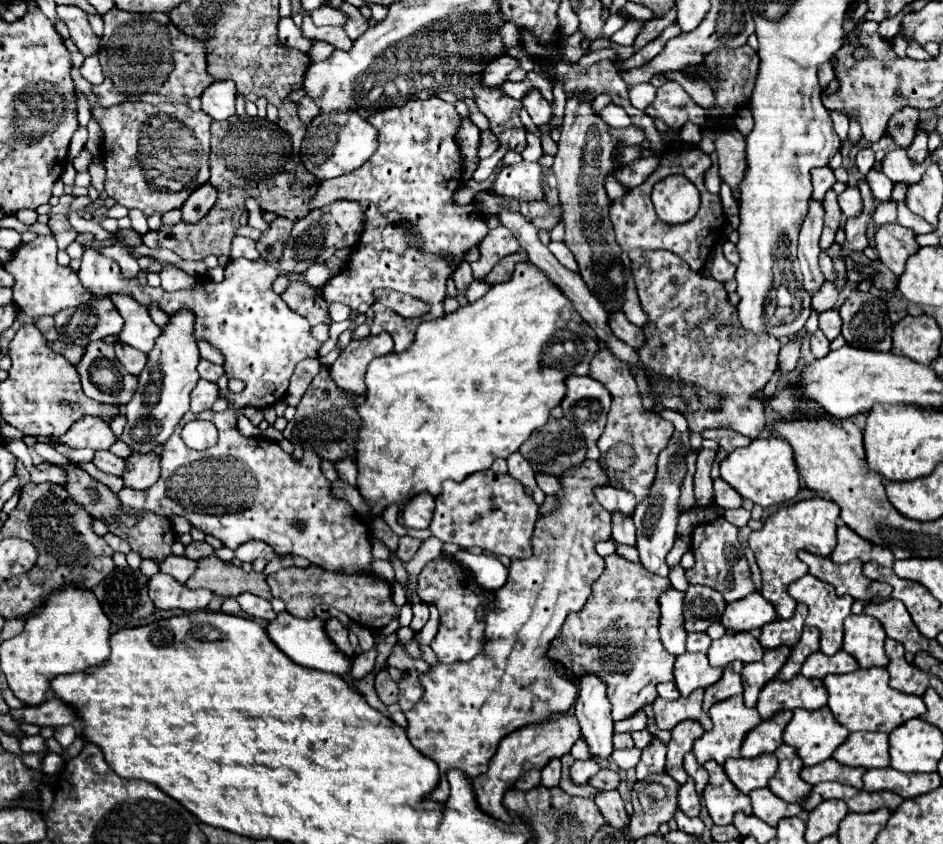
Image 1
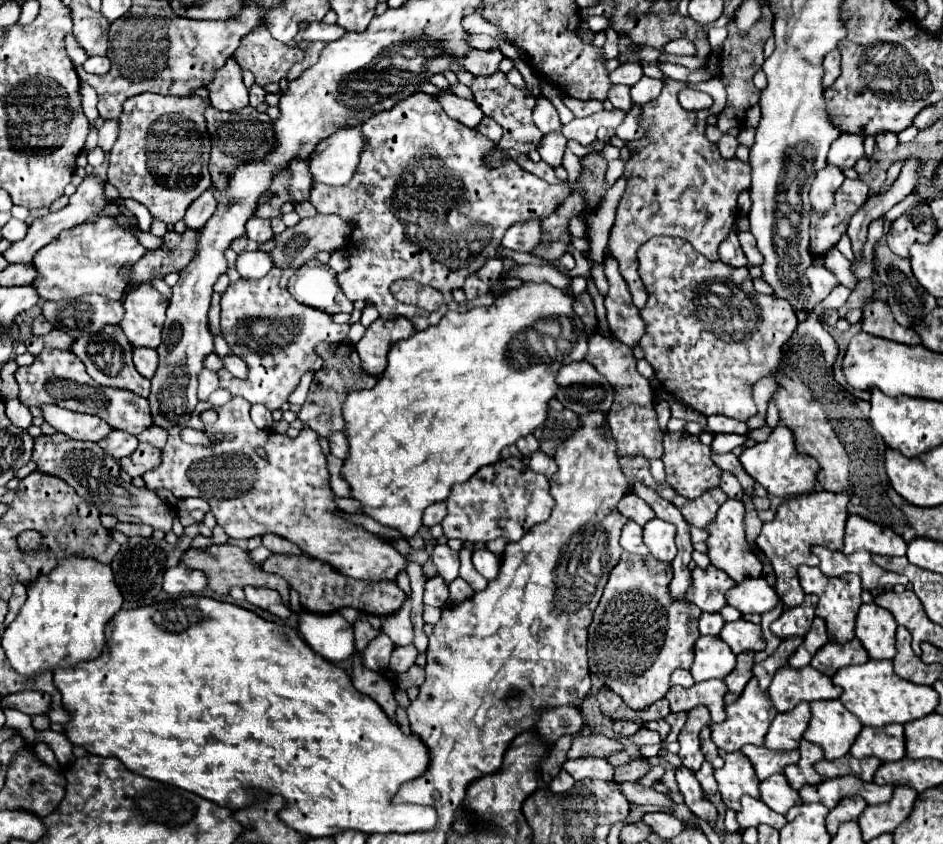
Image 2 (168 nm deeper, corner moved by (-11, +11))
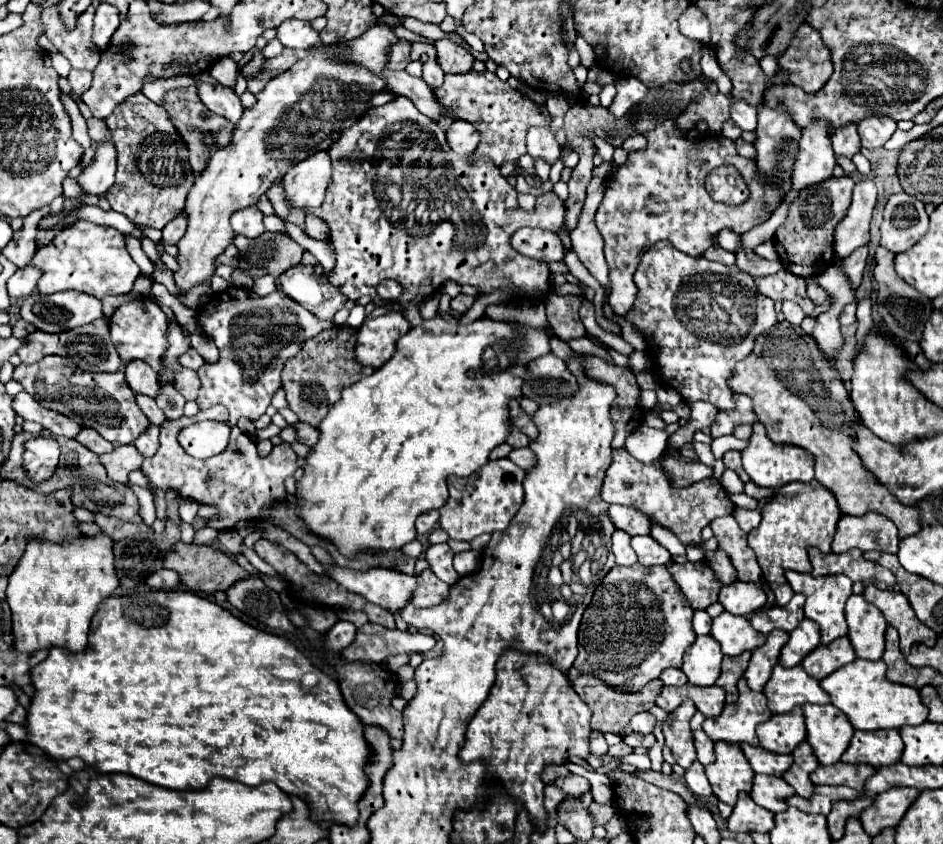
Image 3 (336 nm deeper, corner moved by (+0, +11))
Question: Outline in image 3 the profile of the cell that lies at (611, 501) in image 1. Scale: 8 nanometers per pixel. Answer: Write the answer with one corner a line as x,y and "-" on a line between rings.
612,504
610,506
610,520
614,522
616,528
624,530
630,536
636,534
650,534
650,520
644,512
630,508
630,506
620,506

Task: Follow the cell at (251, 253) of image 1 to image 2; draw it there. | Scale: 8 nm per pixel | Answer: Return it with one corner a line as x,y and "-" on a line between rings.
253,216
253,218
249,218
249,220
247,220
245,228
247,228
247,236
249,236
251,240
255,240
257,244
267,242
267,240
271,240
271,238
273,238
271,220
263,220
263,218

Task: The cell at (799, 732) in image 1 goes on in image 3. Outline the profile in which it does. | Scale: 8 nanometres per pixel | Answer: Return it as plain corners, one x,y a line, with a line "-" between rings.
804,704
802,710
808,730
806,740
812,746
818,762
822,766
836,764
852,740
852,724
844,712
832,704

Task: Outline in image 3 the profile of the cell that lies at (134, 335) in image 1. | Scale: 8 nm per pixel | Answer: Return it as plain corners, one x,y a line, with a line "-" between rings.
132,300
128,304
122,304
120,308
114,310
114,314
108,318
110,324
110,336
112,342
116,344
116,350
122,358
122,362
130,362
130,360
144,360
148,362
154,370
160,368
160,356
166,348
166,340
164,340
164,332
166,332
166,314
162,312
162,308
152,300

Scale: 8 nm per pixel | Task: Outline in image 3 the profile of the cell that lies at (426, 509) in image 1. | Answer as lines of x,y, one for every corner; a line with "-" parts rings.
430,510
430,512
424,512
418,520
416,520
416,532
418,534
430,534
438,524
438,512
436,510

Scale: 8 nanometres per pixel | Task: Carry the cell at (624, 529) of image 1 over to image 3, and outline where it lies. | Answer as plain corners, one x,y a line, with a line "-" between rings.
616,530
612,534
612,552
616,556
616,564
620,566
636,564
636,552
630,546
630,536
622,530

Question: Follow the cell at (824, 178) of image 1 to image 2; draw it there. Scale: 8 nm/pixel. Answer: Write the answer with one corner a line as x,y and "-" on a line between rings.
841,134
839,140
835,140
831,144
829,150
829,164
839,166
841,170
845,168
853,168
857,160
861,160
863,154
863,136
855,136
855,134

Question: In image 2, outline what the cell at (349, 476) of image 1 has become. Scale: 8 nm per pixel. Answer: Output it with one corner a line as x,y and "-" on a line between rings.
333,432
329,438
329,448
331,448
331,454
345,460
347,458
347,452
349,452
349,446
347,446
347,438
343,432

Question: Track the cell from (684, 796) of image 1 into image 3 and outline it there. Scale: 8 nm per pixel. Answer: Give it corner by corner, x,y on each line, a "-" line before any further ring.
694,760
694,764
686,770
686,776
684,778
686,778
686,786
690,788
692,794
702,796
702,798
708,798
712,794
710,782
704,776
704,766
698,760

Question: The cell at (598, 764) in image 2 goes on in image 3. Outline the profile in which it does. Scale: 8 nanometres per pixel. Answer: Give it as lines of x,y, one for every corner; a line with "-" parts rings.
576,774
556,778
554,784
560,786
566,794
572,794
572,796
582,796
582,794
590,792
590,782
586,778
582,778
582,776
576,776

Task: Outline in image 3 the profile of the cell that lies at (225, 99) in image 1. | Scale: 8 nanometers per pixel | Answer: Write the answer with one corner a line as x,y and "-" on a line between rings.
196,82
198,86
198,96
202,104
212,110
218,116
228,118
230,122
238,124
244,108
240,104
240,98
234,94
232,88
222,86
222,84
210,84
210,82

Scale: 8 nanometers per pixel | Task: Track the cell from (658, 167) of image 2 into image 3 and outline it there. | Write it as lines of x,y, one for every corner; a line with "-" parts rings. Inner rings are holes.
675,119
658,122
652,130
644,132
644,138
648,146
628,154
626,164
622,164
606,184
608,188
596,210
596,226
604,238
604,254
610,268
610,306
618,316
624,316
634,304
636,284
632,280
632,272
636,270
644,248
648,248
648,242
652,244
656,240
670,240
674,248
688,256
704,256
708,244
716,244
716,236
722,228
744,234
756,224
768,220
790,188
790,176
782,176
784,190
760,184
760,180
756,180
756,168
752,160
742,158
736,152
732,140
724,136
706,136
698,142
692,142
676,128
-
720,162
734,166
742,174
750,190
750,196
744,204
727,206
714,202
706,192
706,176
718,168
-
764,200
770,204
768,210
764,210

